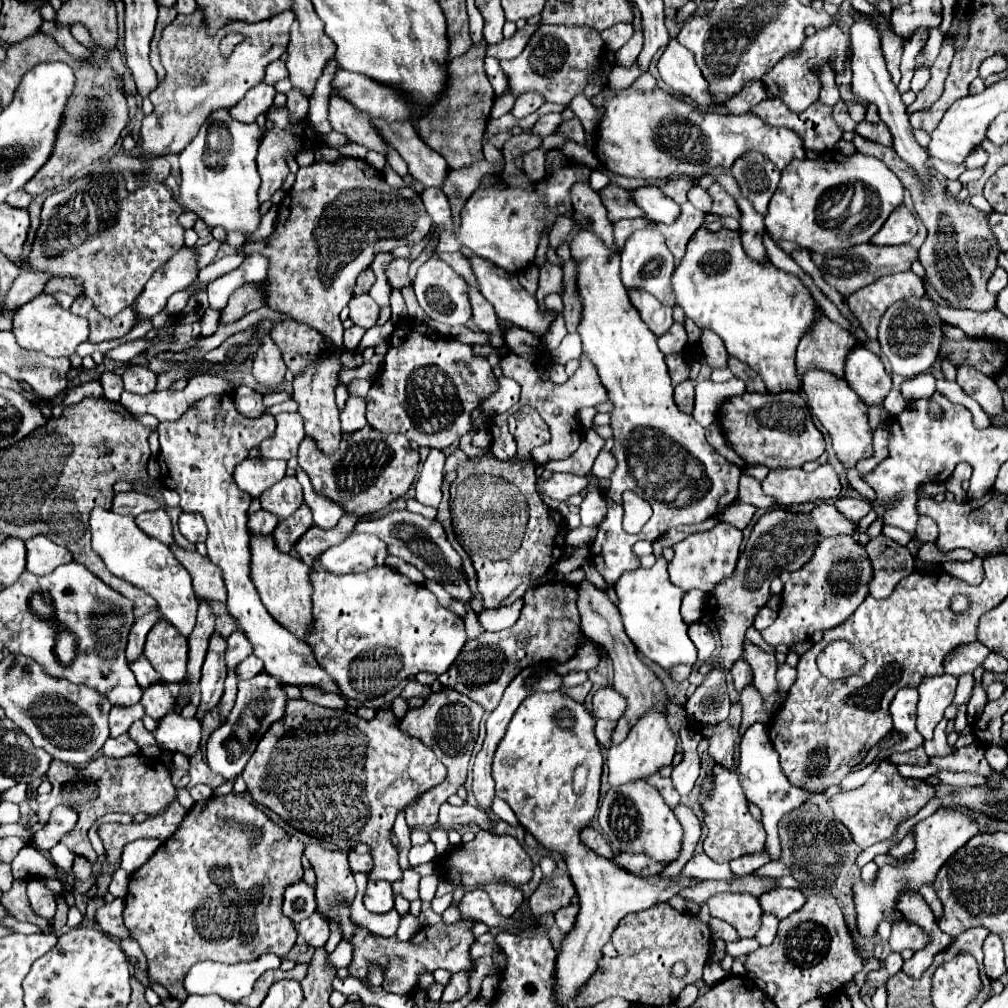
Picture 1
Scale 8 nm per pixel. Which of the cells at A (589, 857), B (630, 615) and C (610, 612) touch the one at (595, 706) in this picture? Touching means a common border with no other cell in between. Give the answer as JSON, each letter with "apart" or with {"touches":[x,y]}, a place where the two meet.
{"A":{"touches":[591,713]},"B":"apart","C":{"touches":[624,699]}}

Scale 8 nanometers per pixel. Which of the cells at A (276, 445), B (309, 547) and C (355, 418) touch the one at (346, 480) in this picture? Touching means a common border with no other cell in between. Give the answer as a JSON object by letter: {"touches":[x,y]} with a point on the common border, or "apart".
{"A":{"touches":[298,445]},"B":{"touches":[354,514]},"C":{"touches":[354,431]}}

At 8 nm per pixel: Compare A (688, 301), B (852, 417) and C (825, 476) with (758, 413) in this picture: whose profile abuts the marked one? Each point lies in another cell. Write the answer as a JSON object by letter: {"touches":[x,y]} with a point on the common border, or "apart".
{"A":{"touches":[784,391]},"B":{"touches":[806,402]},"C":{"touches":[785,467]}}

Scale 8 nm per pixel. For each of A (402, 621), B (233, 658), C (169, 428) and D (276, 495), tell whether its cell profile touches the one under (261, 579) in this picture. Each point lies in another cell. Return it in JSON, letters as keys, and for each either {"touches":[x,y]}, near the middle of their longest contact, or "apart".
{"A":{"touches":[311,602]},"B":"apart","C":{"touches":[261,599]},"D":"apart"}

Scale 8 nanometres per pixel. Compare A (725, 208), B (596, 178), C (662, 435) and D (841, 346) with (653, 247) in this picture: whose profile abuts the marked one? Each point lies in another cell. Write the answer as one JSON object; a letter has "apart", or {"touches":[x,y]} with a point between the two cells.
{"A":"apart","B":"apart","C":{"touches":[620,274]},"D":"apart"}

